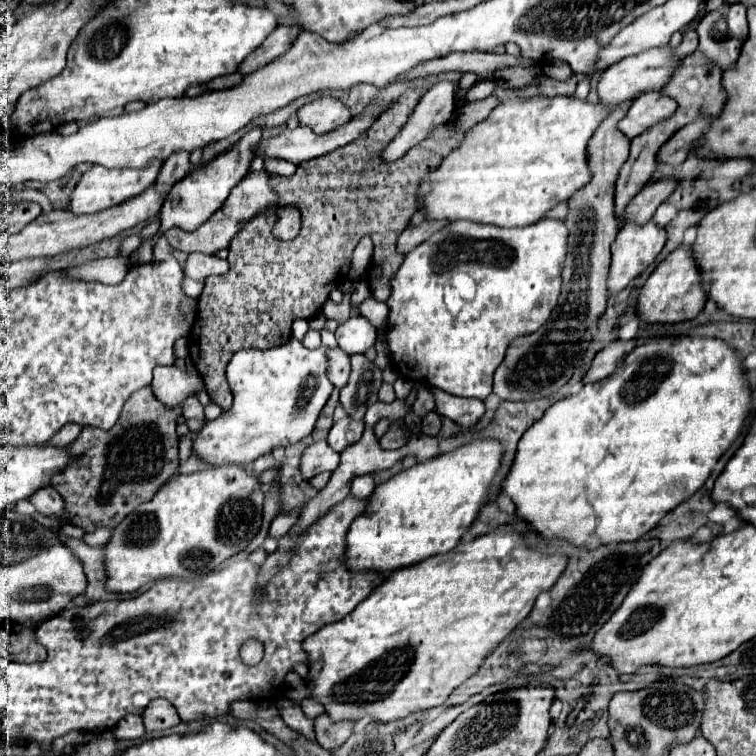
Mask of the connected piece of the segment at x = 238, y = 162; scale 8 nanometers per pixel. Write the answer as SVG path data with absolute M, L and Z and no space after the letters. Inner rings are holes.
M242 137L228 153L218 155L218 159L214 159L214 163L210 163L210 167L206 167L206 171L198 171L198 175L190 175L190 177L184 177L182 181L178 181L162 205L161 226L153 237L153 246L162 233L172 227L178 227L182 231L194 231L202 223L206 223L206 219L210 219L222 207L230 189L248 173L252 157L254 155L250 149L250 141L244 141L244 137Z

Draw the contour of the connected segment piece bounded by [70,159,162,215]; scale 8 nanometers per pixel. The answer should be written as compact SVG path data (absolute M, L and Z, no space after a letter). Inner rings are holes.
M152 159L142 169L106 169L102 165L94 165L80 177L80 181L72 193L72 199L70 199L70 209L76 215L80 215L80 213L98 213L106 207L118 205L118 203L142 193L150 183L154 183L160 167L162 167L162 159Z

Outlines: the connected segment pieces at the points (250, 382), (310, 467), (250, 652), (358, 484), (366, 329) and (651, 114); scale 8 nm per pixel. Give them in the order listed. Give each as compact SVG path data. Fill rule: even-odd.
M290 339L274 349L240 349L232 355L226 375L234 403L218 419L206 421L194 441L194 451L214 465L248 465L276 447L308 437L334 389L326 377L328 357L322 347L306 349Z
M318 441L306 449L306 455L302 455L302 475L306 475L306 479L312 479L322 471L334 471L338 463L340 453L336 453L328 441Z
M246 641L244 645L242 645L242 661L246 663L246 665L254 665L254 663L258 663L260 659L262 659L262 653L264 653L264 647L262 647L262 643L258 643L258 641Z
M362 475L358 479L354 479L352 483L352 495L358 497L358 499L364 499L364 497L370 497L372 491L374 491L376 483L374 483L374 475Z
M356 315L350 317L344 325L338 325L336 339L338 339L338 347L348 355L364 353L366 349L374 347L376 327L366 317Z
M652 91L650 95L640 95L638 99L632 101L626 117L618 123L618 129L628 137L634 139L648 127L670 119L674 111L678 109L678 103L660 91Z

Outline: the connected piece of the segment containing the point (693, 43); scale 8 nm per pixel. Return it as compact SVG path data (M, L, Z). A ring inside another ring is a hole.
M686 31L684 33L684 39L682 39L682 43L678 45L678 55L690 55L690 53L694 53L696 51L696 47L698 47L698 35L696 35L696 31Z

